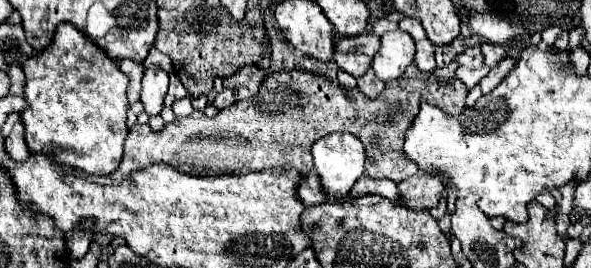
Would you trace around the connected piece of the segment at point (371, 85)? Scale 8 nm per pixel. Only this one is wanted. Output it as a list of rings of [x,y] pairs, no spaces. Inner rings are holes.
[[[368,67],[368,71],[358,79],[358,89],[368,97],[378,97],[384,89],[384,81],[378,81],[374,75],[374,69]]]

